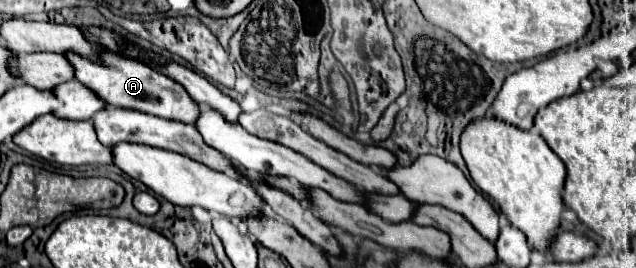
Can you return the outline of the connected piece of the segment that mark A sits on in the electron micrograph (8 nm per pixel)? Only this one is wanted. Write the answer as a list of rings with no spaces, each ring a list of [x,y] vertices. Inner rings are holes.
[[[66,51],[64,57],[74,67],[74,79],[80,81],[84,87],[88,87],[94,95],[98,95],[106,105],[136,109],[148,115],[156,115],[170,121],[180,123],[194,123],[194,115],[198,115],[198,105],[190,99],[186,89],[180,87],[180,83],[174,83],[172,79],[164,77],[162,73],[136,63],[134,59],[126,59],[116,53],[100,53],[96,61],[82,57],[74,51]]]

